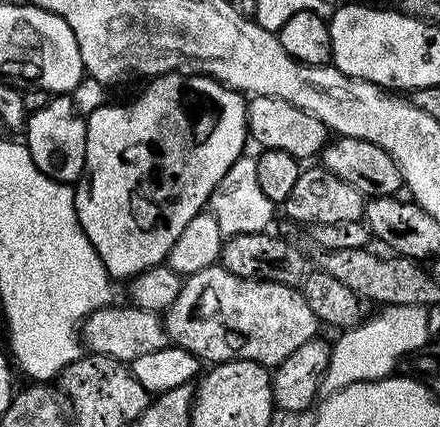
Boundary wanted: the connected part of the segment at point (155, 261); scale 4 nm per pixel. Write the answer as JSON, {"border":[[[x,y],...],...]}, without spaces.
{"border":[[[178,72],[175,74],[163,74],[159,78],[154,78],[148,83],[149,86],[134,102],[129,102],[126,106],[112,106],[106,104],[95,108],[85,120],[87,128],[87,156],[85,157],[85,172],[76,183],[73,195],[75,196],[75,212],[87,240],[99,252],[99,260],[103,260],[105,271],[110,279],[125,278],[131,280],[145,270],[151,270],[154,266],[160,266],[166,261],[175,244],[179,240],[179,232],[191,224],[191,220],[196,214],[202,213],[206,209],[207,203],[214,188],[227,176],[227,168],[235,164],[237,158],[246,153],[245,142],[249,133],[249,121],[245,119],[247,109],[247,98],[240,90],[233,90],[223,82],[217,82],[207,74],[194,74],[192,72]]]}

